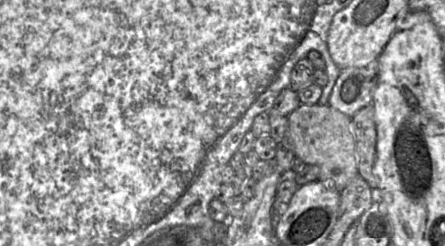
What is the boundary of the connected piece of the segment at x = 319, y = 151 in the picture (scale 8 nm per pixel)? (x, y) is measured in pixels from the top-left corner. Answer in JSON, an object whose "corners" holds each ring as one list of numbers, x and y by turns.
{"corners":[[300,104,288,115,287,138,296,158,319,167,318,180,341,192,358,173,351,117,328,104]]}

